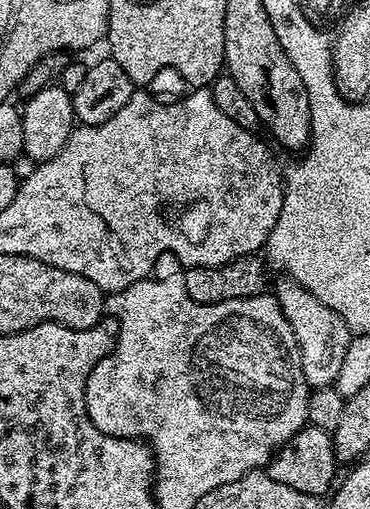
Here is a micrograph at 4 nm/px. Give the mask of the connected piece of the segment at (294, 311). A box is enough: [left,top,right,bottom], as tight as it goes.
[272,278,351,389]

